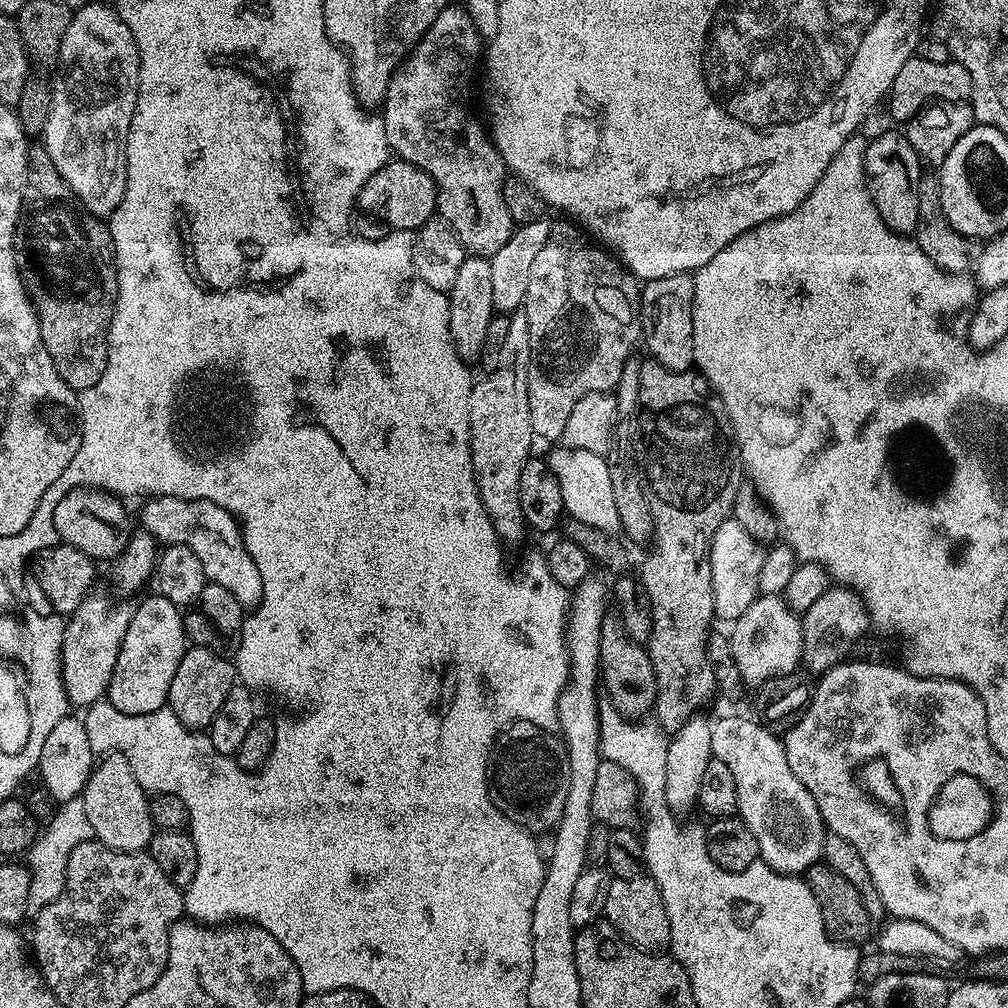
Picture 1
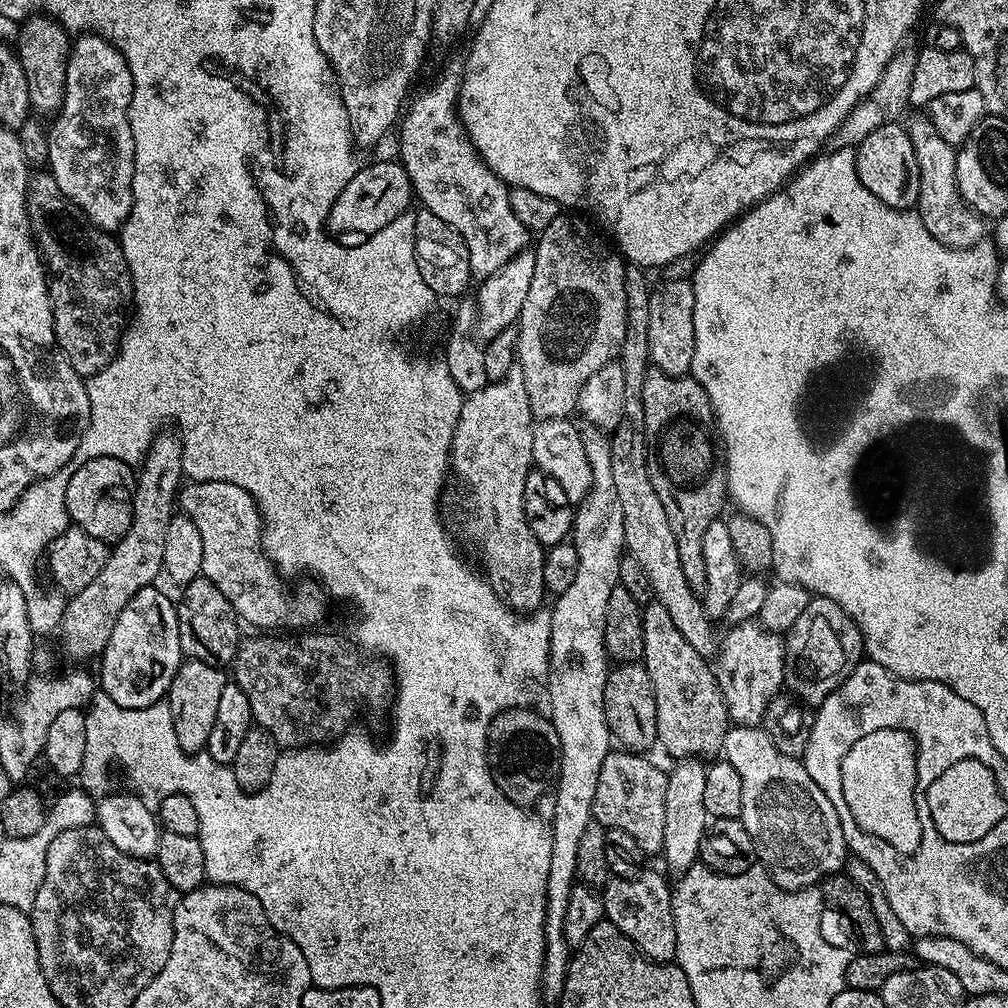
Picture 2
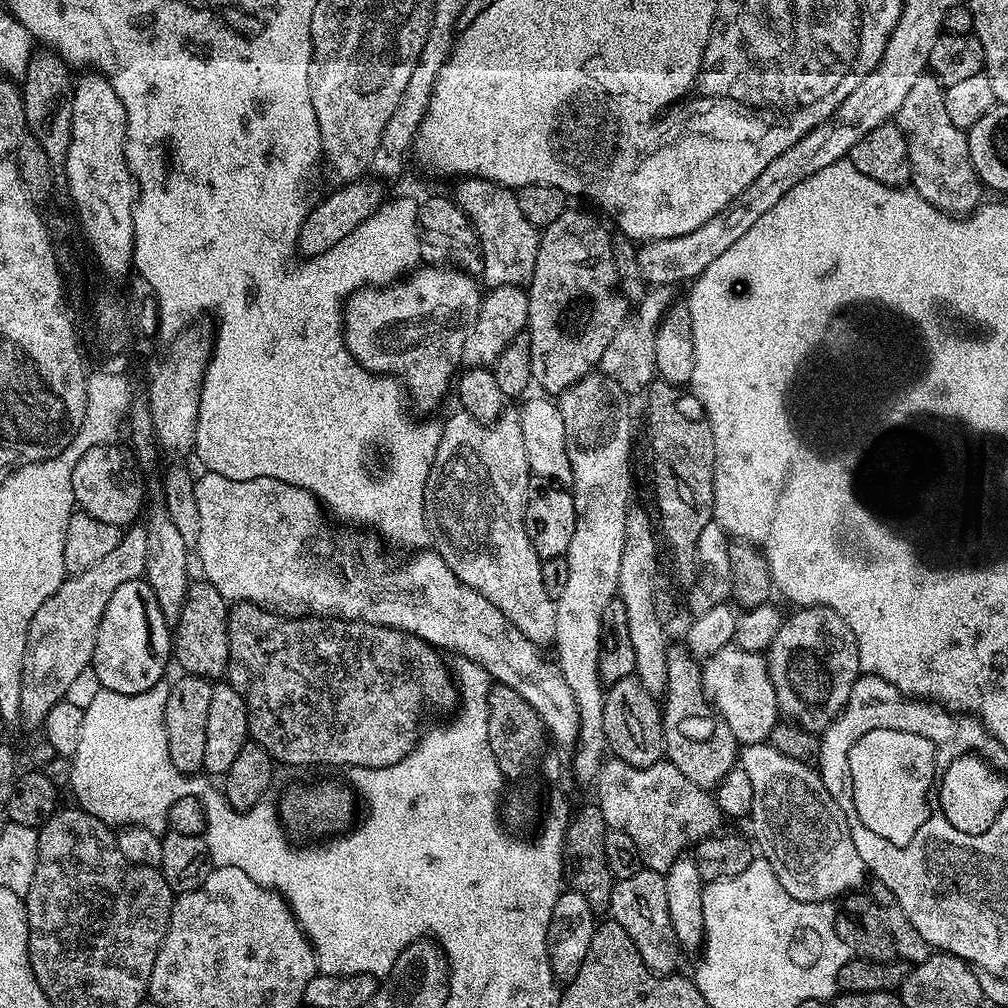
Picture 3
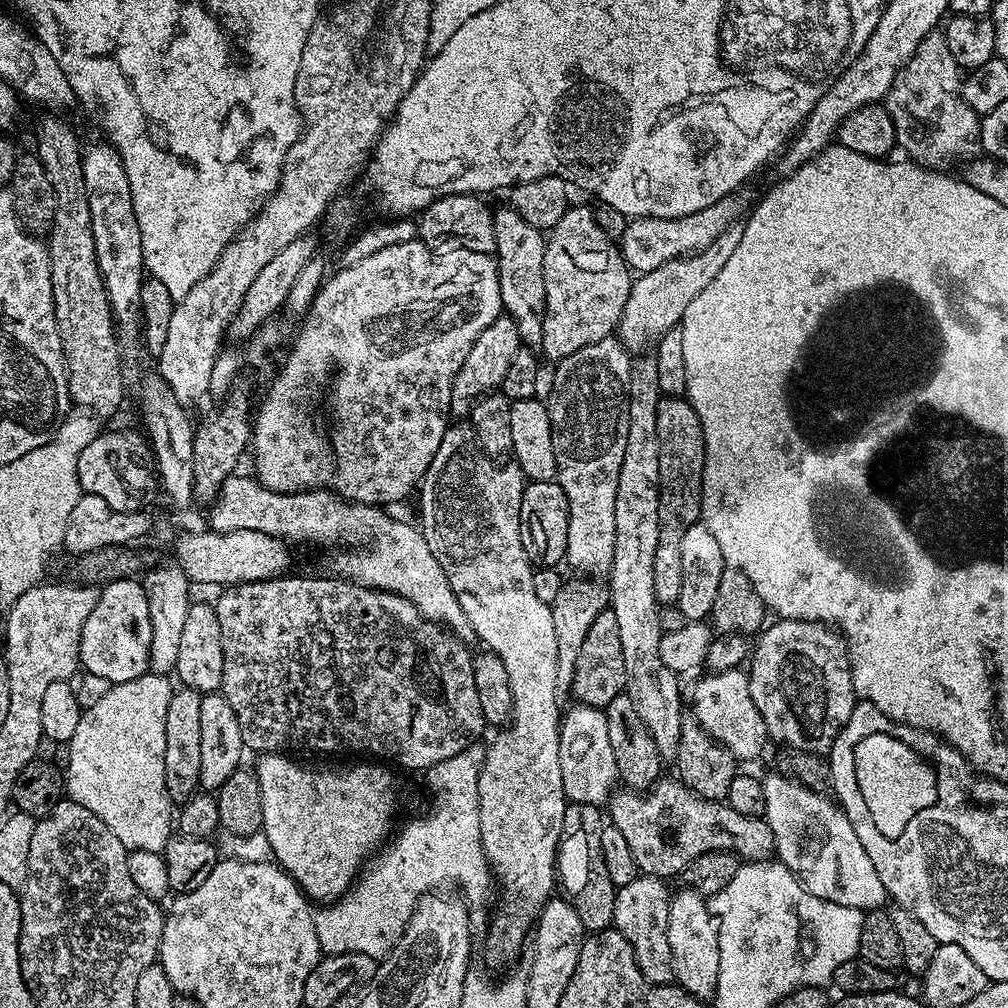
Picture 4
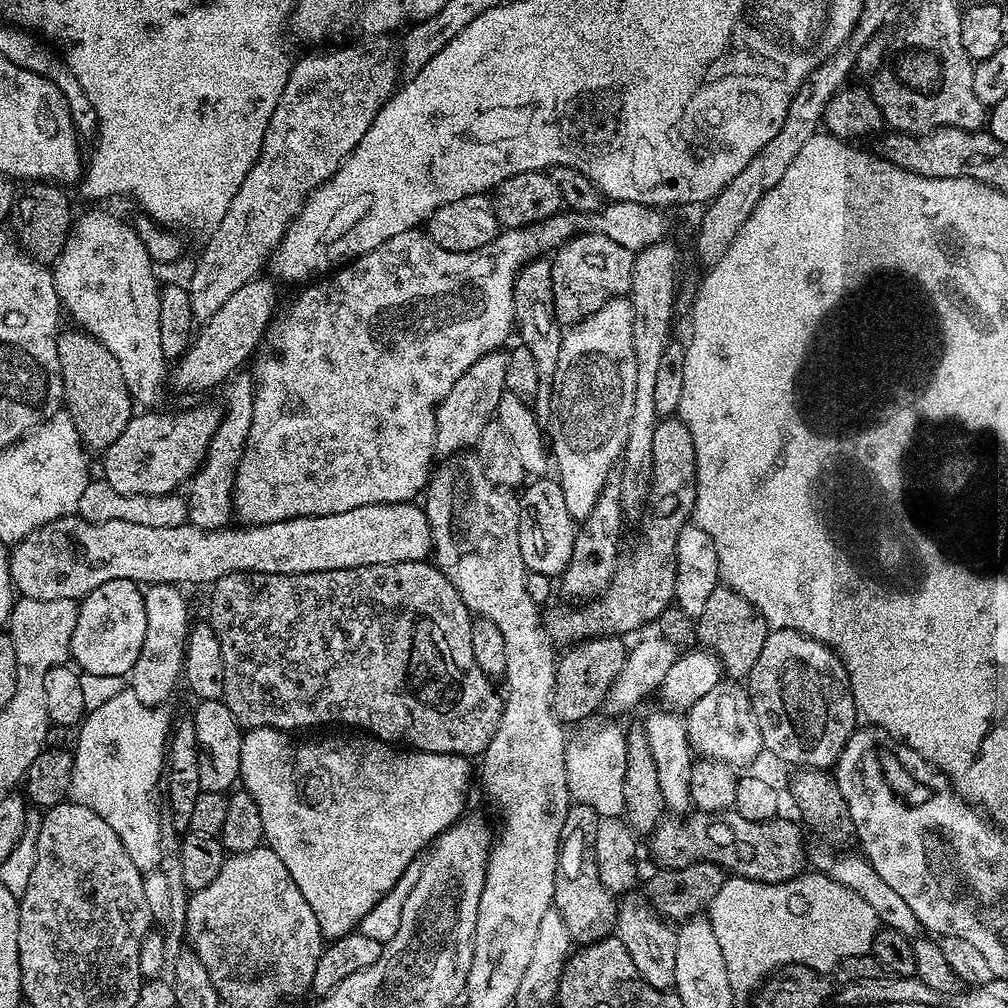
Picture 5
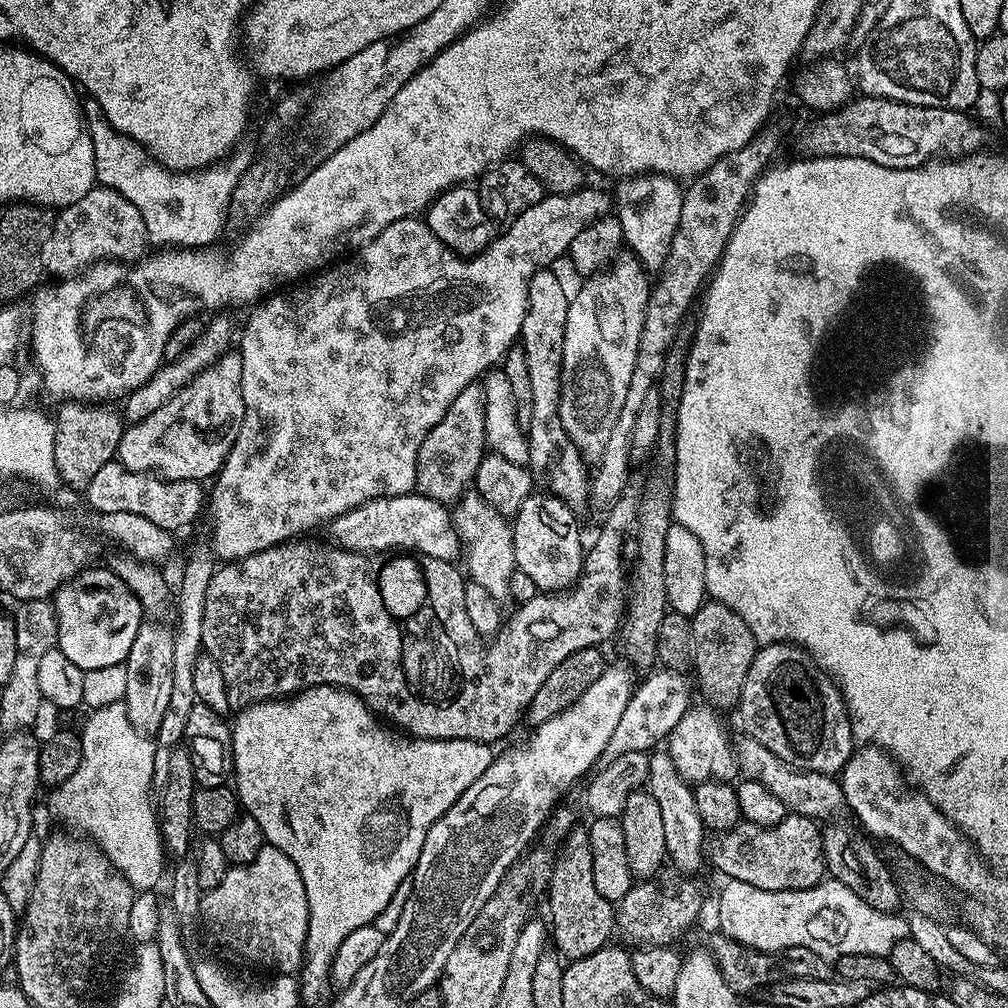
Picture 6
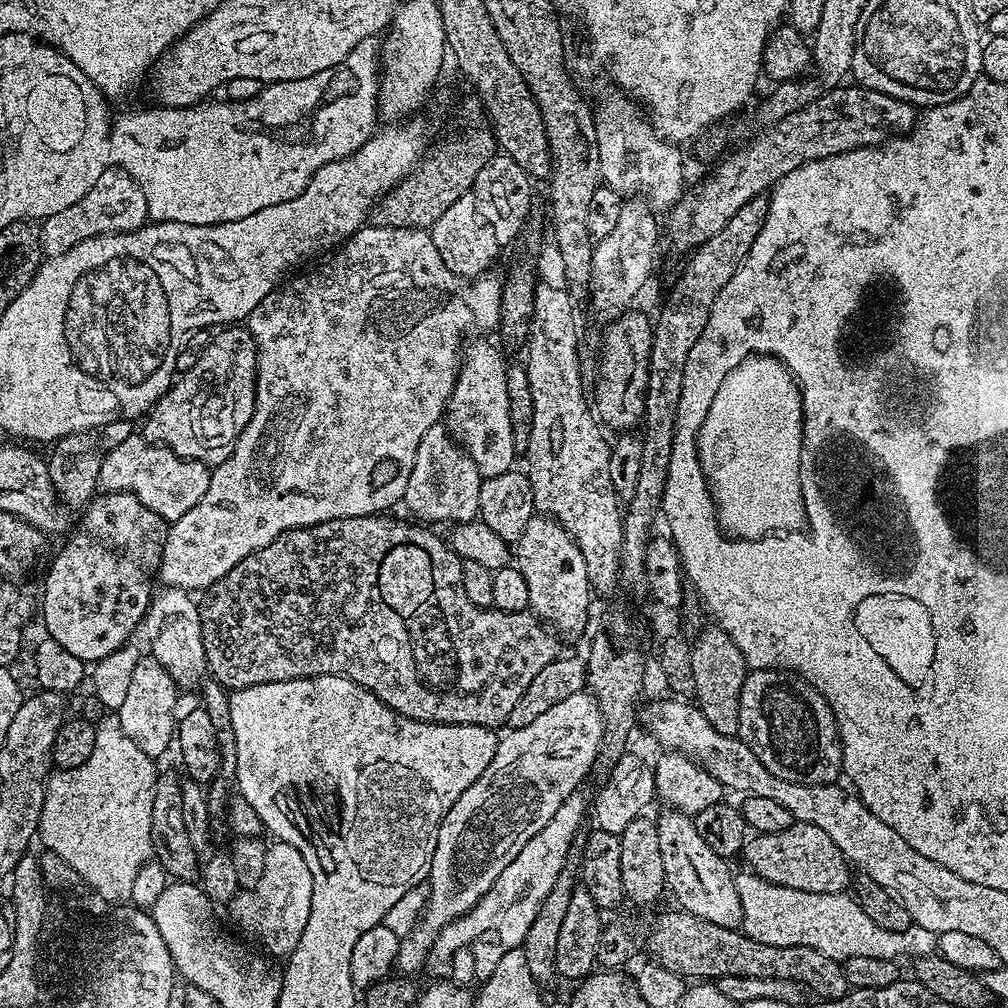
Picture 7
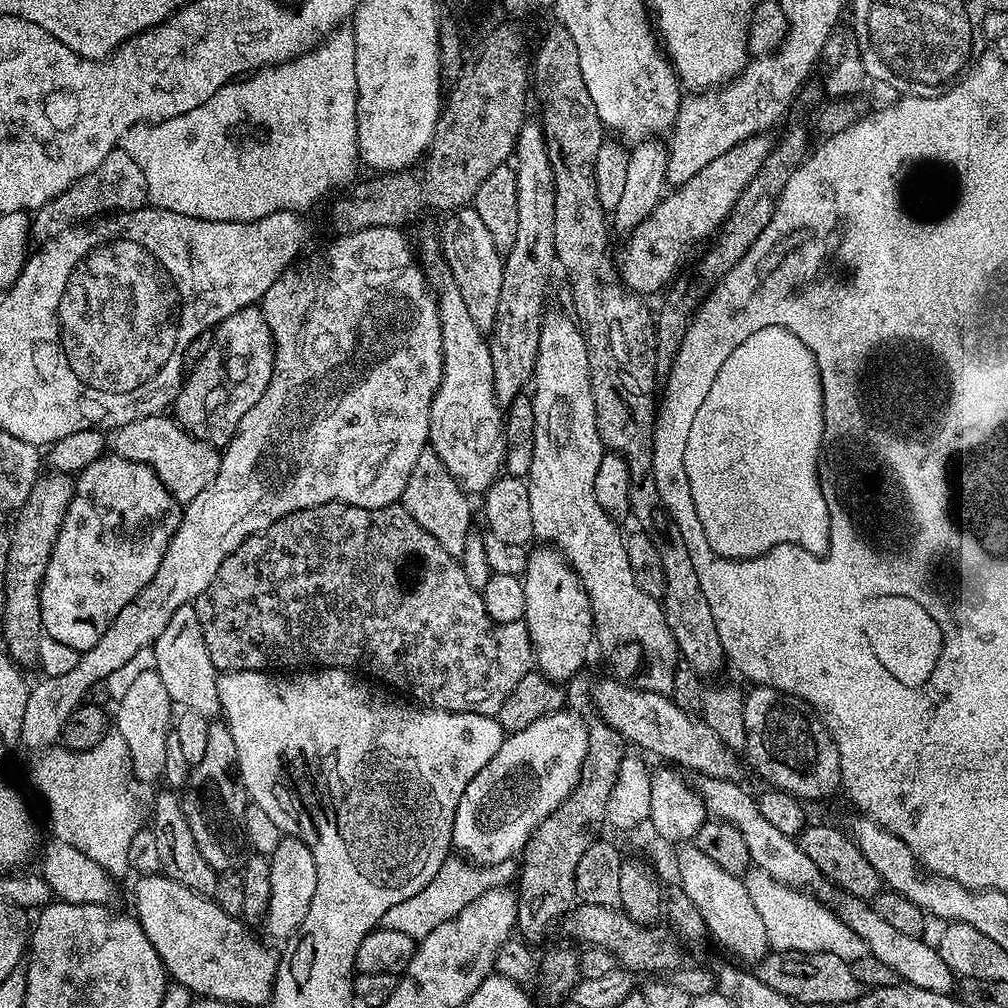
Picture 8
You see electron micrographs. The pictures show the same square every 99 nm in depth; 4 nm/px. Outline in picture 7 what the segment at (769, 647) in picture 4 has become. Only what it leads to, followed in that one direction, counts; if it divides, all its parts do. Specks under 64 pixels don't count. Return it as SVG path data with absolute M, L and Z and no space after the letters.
M754 668L742 682L742 694L738 706L738 722L741 740L758 754L758 762L786 778L786 782L803 784L835 784L841 779L844 766L844 750L840 746L840 732L836 728L836 719L828 699L808 680L803 680L795 672L783 668Z

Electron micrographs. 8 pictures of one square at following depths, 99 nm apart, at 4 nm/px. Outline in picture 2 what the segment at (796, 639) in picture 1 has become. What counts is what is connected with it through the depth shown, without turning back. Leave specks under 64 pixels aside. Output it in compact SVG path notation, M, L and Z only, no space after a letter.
M747 620L741 624L733 624L727 630L729 632L726 634L723 633L720 642L720 650L714 661L716 681L720 684L720 693L722 694L722 698L728 707L729 721L731 721L731 723L736 726L756 726L759 725L761 721L763 721L764 715L766 714L766 706L770 706L772 699L776 696L781 695L782 689L784 688L784 642L783 639L777 635L777 633L767 632L756 620Z

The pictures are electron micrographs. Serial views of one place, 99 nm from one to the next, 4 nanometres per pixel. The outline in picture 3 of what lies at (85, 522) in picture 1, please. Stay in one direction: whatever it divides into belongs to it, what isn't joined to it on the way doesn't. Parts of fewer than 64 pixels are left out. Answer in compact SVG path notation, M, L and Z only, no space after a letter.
M119 443L99 444L82 454L74 466L72 489L76 504L88 512L98 522L128 526L136 515L141 515L145 507L144 488L140 484L128 484L128 471L134 468L134 460L127 451L119 448Z

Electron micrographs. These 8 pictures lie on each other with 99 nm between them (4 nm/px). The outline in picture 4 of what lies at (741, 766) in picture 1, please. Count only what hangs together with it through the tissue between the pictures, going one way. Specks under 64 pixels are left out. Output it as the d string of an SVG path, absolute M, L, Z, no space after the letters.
M771 775L762 780L766 794L762 819L774 834L775 859L780 859L777 861L790 869L803 891L814 894L817 900L829 900L840 908L855 908L864 914L883 909L890 900L886 886L882 886L870 854L858 842L858 834L854 834L854 826L839 803L827 800L823 791L807 788L799 780Z

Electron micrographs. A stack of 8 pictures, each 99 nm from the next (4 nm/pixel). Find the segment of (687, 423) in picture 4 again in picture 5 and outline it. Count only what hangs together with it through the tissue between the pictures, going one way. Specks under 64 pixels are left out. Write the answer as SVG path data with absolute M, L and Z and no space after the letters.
M679 418L661 419L654 430L652 486L648 490L632 570L626 573L616 571L605 591L593 597L585 605L586 608L549 607L549 612L545 611L542 616L544 631L549 640L557 645L571 646L581 640L591 640L594 636L626 636L632 628L632 622L643 618L644 606L662 608L669 605L675 599L678 534L692 520L695 501L696 459L690 430Z

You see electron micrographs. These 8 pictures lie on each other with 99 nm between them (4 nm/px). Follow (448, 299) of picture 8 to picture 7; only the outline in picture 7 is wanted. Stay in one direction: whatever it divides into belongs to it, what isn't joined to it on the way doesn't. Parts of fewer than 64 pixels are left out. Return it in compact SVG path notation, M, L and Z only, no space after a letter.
M476 338L472 345L469 343L462 352L460 373L456 375L456 386L452 391L452 399L448 401L446 409L446 424L451 435L462 445L470 459L475 462L481 477L497 476L503 472L513 471L518 455L514 442L514 426L510 426L510 402L506 390L509 361L504 361L504 356L492 344L487 344L487 339Z

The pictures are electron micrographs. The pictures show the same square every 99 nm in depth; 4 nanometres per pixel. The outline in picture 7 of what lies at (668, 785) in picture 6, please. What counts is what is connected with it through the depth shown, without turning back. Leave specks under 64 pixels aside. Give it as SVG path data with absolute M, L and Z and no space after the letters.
M675 810L665 813L664 817L656 820L656 829L662 849L662 867L666 869L664 883L667 891L676 895L676 900L680 903L677 905L683 911L706 922L714 922L714 926L739 929L744 915L736 889L736 876L728 869L729 861L714 854L714 850L706 846L702 834L698 834L693 817Z

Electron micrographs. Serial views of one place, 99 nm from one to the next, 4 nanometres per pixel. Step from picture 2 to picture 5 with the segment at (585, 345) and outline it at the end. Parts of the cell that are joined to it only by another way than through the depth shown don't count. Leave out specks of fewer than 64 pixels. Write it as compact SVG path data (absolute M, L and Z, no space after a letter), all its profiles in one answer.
M581 231L555 249L552 261L554 310L561 325L571 326L594 314L615 296L628 296L632 290L634 253L600 232Z

